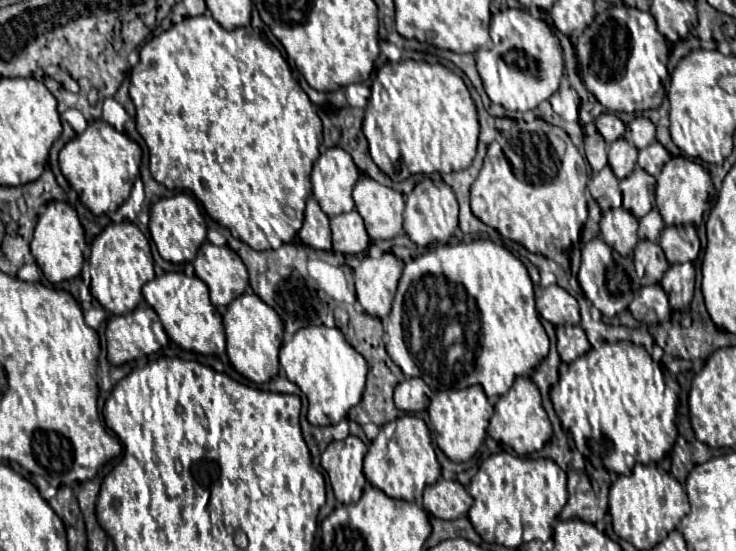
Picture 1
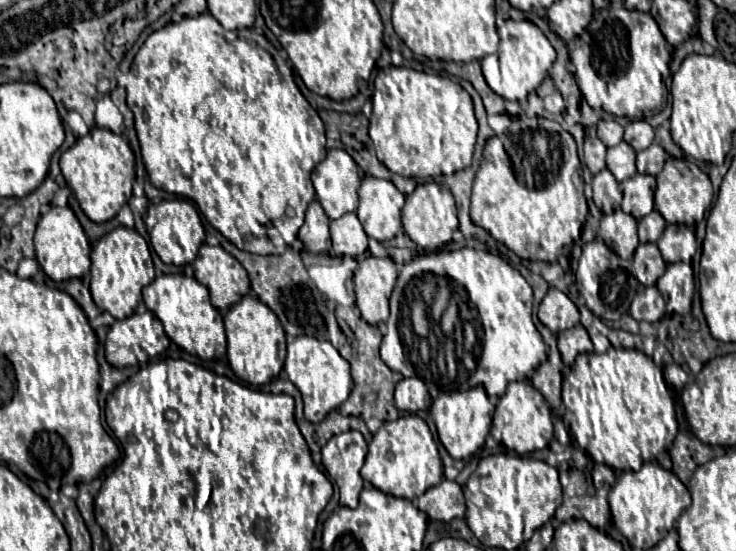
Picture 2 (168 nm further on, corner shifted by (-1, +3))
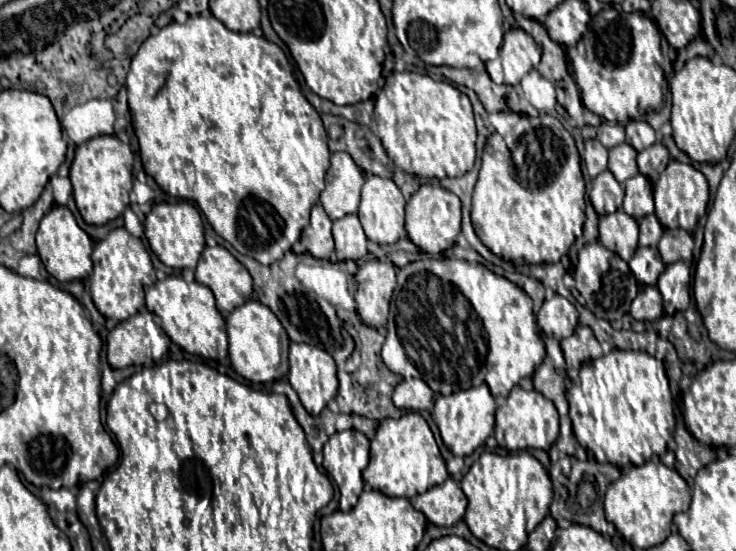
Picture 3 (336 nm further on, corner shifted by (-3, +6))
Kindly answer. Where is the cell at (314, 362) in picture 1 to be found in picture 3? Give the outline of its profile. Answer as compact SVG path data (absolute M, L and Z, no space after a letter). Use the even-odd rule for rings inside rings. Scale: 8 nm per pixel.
M290 343L288 379L310 415L318 415L338 391L334 359L306 343Z

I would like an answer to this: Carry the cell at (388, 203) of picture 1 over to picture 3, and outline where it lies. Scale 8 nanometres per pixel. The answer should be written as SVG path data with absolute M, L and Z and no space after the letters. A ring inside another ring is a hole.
M366 177L358 217L370 241L380 245L396 243L406 233L404 207L406 201L392 179Z

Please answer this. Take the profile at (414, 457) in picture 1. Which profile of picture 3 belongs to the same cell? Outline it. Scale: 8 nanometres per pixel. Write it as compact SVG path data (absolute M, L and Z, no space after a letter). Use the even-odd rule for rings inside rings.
M404 413L400 419L382 419L376 437L370 443L370 463L362 473L364 481L388 495L412 499L434 485L446 481L446 463L438 451L436 439L420 413Z

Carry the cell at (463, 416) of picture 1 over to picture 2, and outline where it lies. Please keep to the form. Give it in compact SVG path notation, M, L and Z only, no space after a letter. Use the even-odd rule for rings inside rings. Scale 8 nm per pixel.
M482 386L470 388L466 392L446 392L440 394L432 408L430 408L430 416L436 424L438 430L438 438L444 444L444 448L448 450L448 454L456 460L466 460L470 458L486 440L488 432L490 432L490 424L492 424L492 406L488 402L486 390Z

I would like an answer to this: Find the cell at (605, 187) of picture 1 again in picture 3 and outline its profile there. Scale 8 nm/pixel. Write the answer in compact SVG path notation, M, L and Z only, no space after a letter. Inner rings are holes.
M604 171L604 173L600 173L596 179L594 179L594 187L592 187L592 191L588 194L588 198L592 201L592 205L599 215L599 241L600 241L600 217L604 217L604 215L612 215L612 213L616 213L618 209L622 209L622 199L624 199L624 189L622 185L614 179L614 175L610 173L610 171Z

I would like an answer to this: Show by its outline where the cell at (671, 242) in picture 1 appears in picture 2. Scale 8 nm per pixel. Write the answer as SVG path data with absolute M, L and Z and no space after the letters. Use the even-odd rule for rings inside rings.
M668 224L662 238L658 240L658 248L668 264L690 262L697 250L694 229L684 225Z

